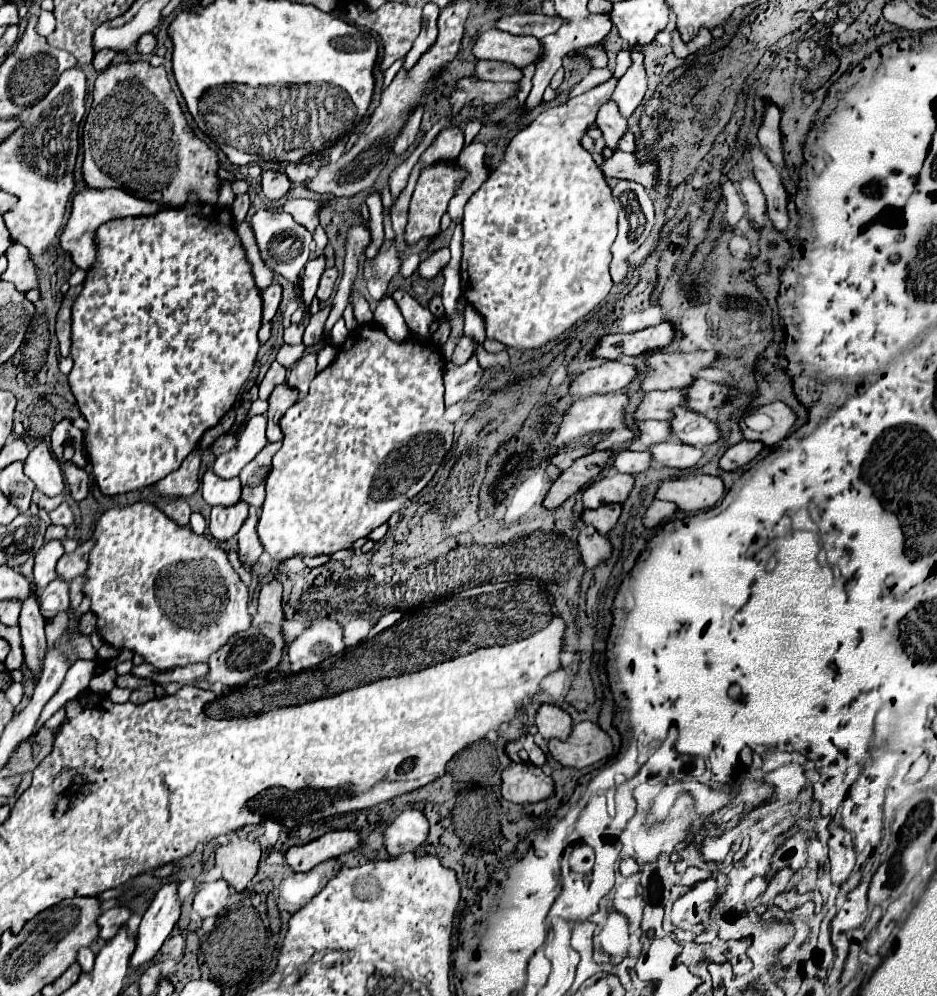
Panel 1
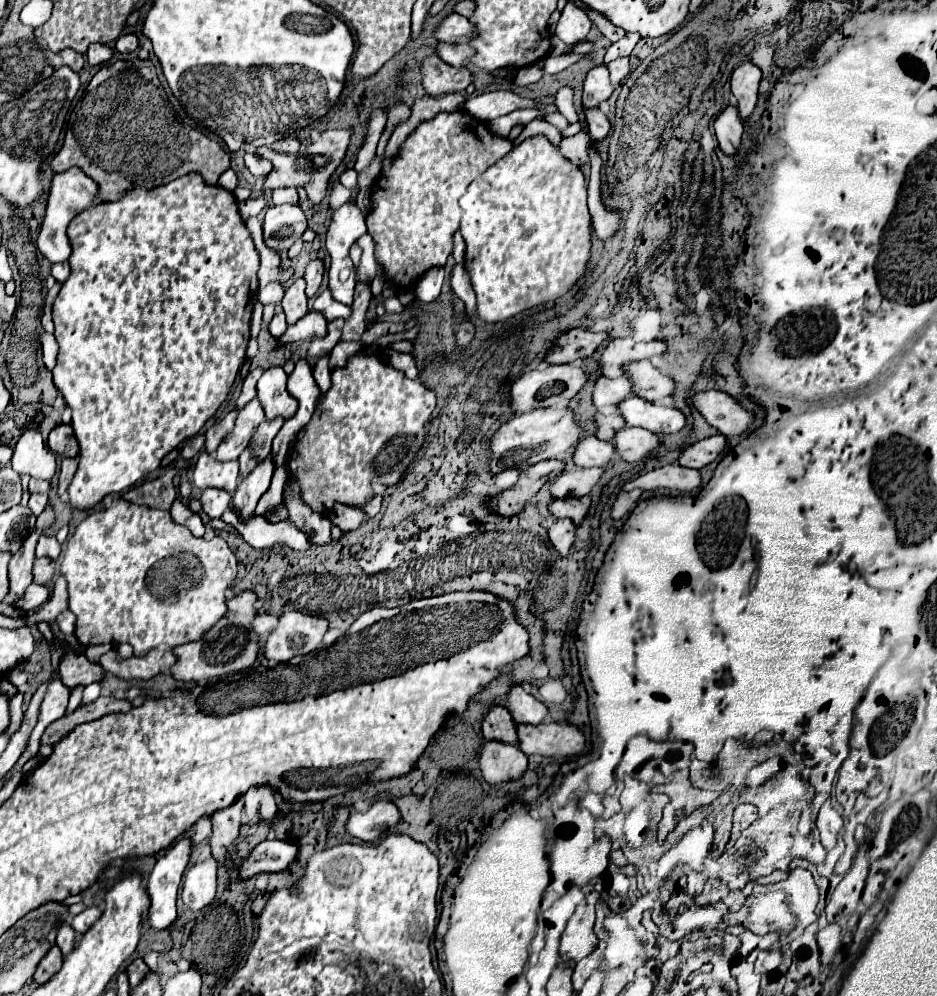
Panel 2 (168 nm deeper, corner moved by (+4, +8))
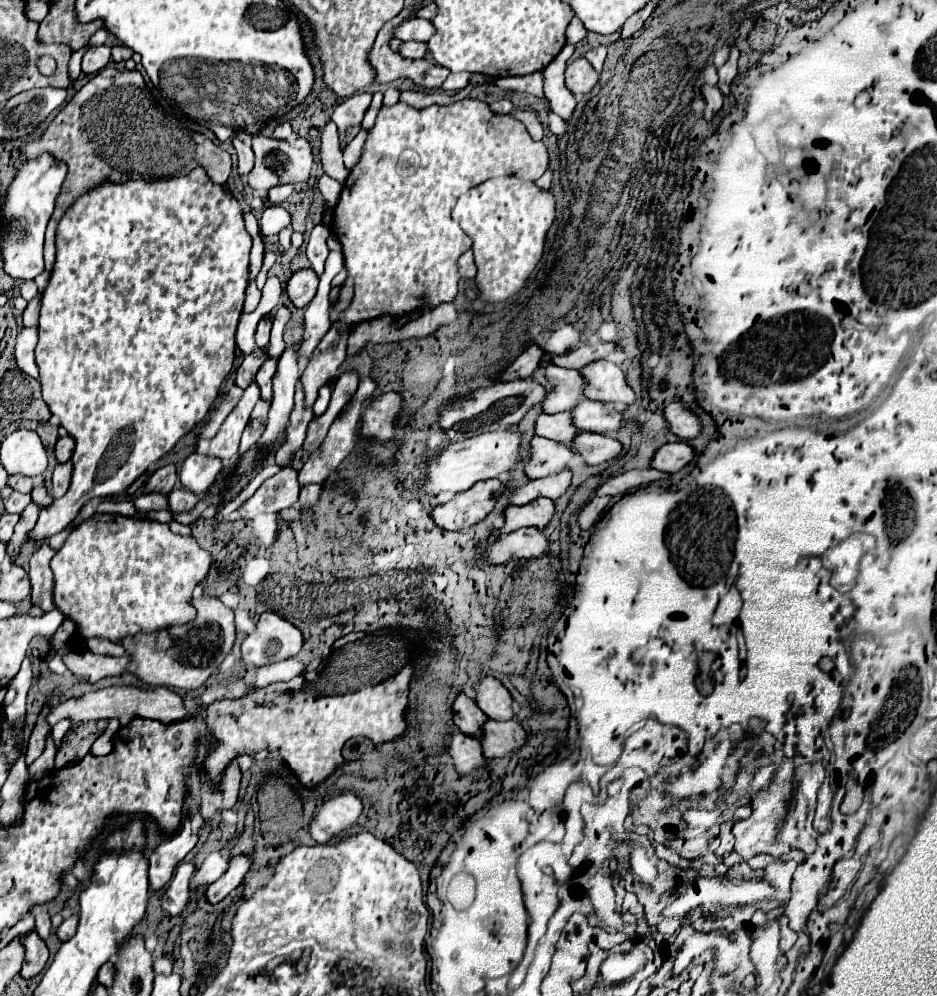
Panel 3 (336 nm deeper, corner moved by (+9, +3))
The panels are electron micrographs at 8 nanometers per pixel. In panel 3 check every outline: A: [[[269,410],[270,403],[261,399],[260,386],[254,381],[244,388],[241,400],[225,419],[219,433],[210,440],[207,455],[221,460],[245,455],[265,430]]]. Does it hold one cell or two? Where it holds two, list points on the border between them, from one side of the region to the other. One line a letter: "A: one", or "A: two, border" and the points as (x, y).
A: two, border (260, 398), (252, 409), (248, 423), (242, 431), (237, 449), (238, 454)

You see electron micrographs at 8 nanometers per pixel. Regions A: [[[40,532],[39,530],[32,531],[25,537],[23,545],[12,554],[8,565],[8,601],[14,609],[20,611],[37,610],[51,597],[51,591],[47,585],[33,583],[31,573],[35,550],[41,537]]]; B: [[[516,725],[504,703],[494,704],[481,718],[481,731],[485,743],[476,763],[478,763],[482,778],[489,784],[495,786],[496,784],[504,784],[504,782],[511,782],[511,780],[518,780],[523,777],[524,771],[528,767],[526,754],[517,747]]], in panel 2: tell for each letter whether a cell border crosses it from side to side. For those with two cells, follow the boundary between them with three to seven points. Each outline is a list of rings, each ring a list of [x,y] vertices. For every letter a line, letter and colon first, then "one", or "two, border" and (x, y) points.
A: two, border (32, 582), (17, 601), (10, 602)
B: two, border (485, 741), (494, 739), (516, 745)

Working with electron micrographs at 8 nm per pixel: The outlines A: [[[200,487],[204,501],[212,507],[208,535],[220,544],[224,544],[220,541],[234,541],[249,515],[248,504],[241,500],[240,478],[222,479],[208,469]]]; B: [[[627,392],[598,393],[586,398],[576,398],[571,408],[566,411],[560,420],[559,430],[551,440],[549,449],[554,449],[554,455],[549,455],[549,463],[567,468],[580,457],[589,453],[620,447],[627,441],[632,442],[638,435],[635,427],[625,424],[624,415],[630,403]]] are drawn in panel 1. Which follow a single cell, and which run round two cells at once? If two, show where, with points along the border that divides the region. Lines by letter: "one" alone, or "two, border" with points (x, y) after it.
A: two, border (240, 500), (234, 504), (214, 505), (212, 507)
B: one

